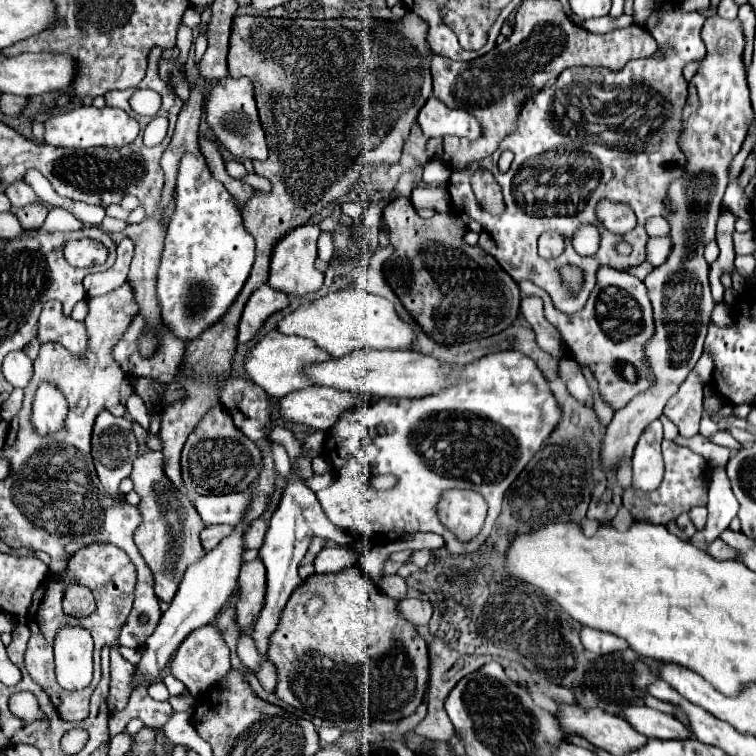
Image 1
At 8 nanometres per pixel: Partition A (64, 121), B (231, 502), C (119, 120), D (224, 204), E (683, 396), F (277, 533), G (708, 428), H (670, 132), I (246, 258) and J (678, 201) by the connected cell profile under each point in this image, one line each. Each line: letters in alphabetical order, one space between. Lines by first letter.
A C
B
D I
E
F
G
H
J

